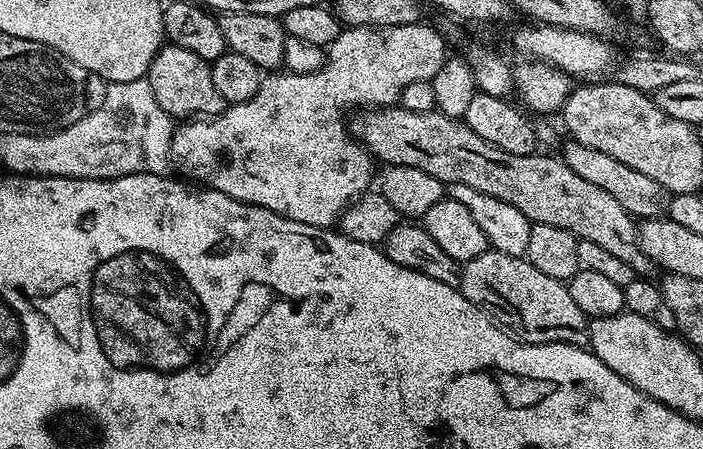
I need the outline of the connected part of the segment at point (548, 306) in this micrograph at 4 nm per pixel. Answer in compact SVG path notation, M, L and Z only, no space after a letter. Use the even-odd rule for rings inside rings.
M495 250L478 254L478 258L467 261L461 267L458 287L469 302L487 312L497 324L527 344L588 344L589 317L578 310L574 298L570 298L567 283L550 278L550 274L542 274L542 270L537 270L525 257L502 254Z

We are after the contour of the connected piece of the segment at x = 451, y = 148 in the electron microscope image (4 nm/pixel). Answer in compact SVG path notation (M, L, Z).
M385 106L371 110L360 110L351 117L350 130L355 139L361 141L377 161L385 160L385 165L401 164L402 166L418 166L418 170L426 170L426 174L434 174L446 186L450 184L465 184L474 186L474 190L482 190L494 198L502 198L502 202L510 202L510 206L518 206L522 214L533 224L558 226L562 230L570 230L577 240L595 242L610 254L615 254L637 277L644 278L653 271L652 259L645 254L640 245L640 233L634 217L625 210L611 194L586 182L566 166L563 159L552 156L533 154L506 154L506 150L498 150L498 146L490 146L486 138L478 138L474 130L464 123L463 119L447 116L445 112L415 112L399 106Z

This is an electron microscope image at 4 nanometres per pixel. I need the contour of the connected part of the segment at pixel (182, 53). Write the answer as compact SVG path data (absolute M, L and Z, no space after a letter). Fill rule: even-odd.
M165 43L159 54L150 62L146 79L158 106L177 121L184 122L189 118L211 118L223 112L226 105L222 94L214 87L211 77L212 65L209 61L198 58L191 50L182 50L182 46Z

